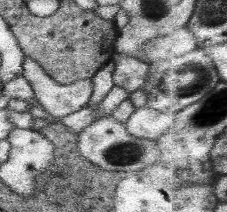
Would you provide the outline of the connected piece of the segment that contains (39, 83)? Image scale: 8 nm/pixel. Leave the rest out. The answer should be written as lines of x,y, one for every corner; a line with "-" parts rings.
25,55
22,75
32,86
38,104
53,117
69,116
89,103
95,80
84,78
64,85
55,82
41,65

